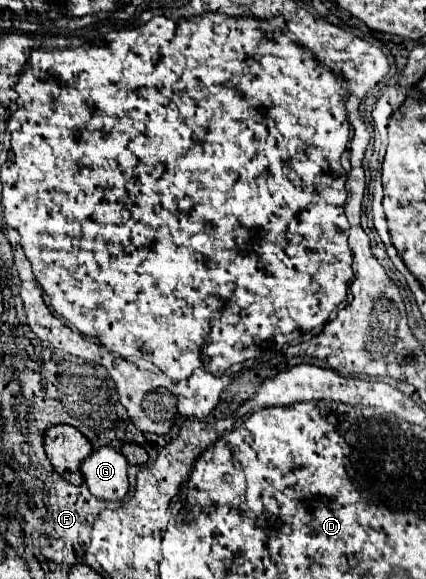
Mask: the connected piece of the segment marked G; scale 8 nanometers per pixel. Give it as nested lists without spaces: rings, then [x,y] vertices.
[[[111,447],[95,449],[81,463],[81,473],[89,491],[99,499],[123,499],[127,495],[127,461]]]

